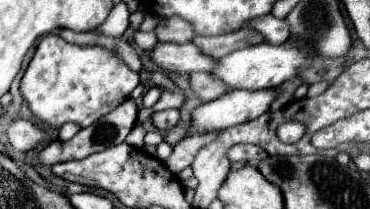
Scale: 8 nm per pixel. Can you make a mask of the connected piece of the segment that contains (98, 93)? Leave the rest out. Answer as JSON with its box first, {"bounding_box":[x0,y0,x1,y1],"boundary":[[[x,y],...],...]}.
{"bounding_box":[20,35,140,129],"boundary":[[[44,35],[22,77],[20,91],[30,105],[30,111],[50,127],[58,129],[70,121],[88,127],[124,103],[138,83],[140,75],[114,51],[108,53],[108,49],[102,49],[100,45],[74,45],[60,35]]]}

